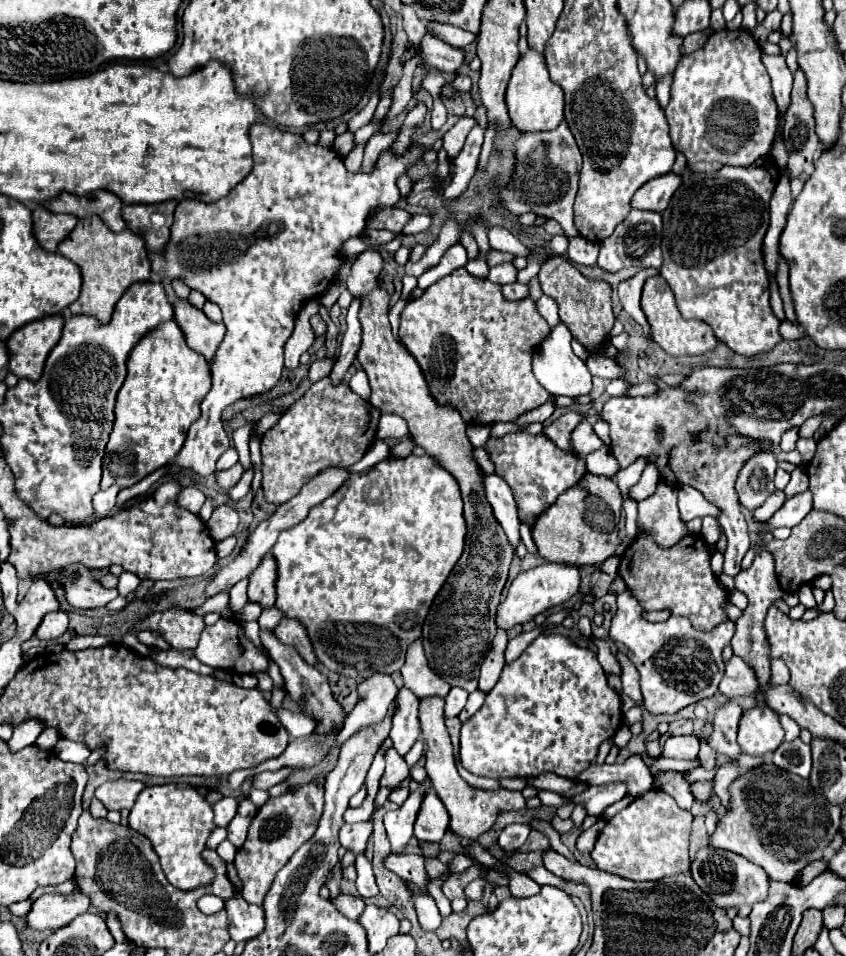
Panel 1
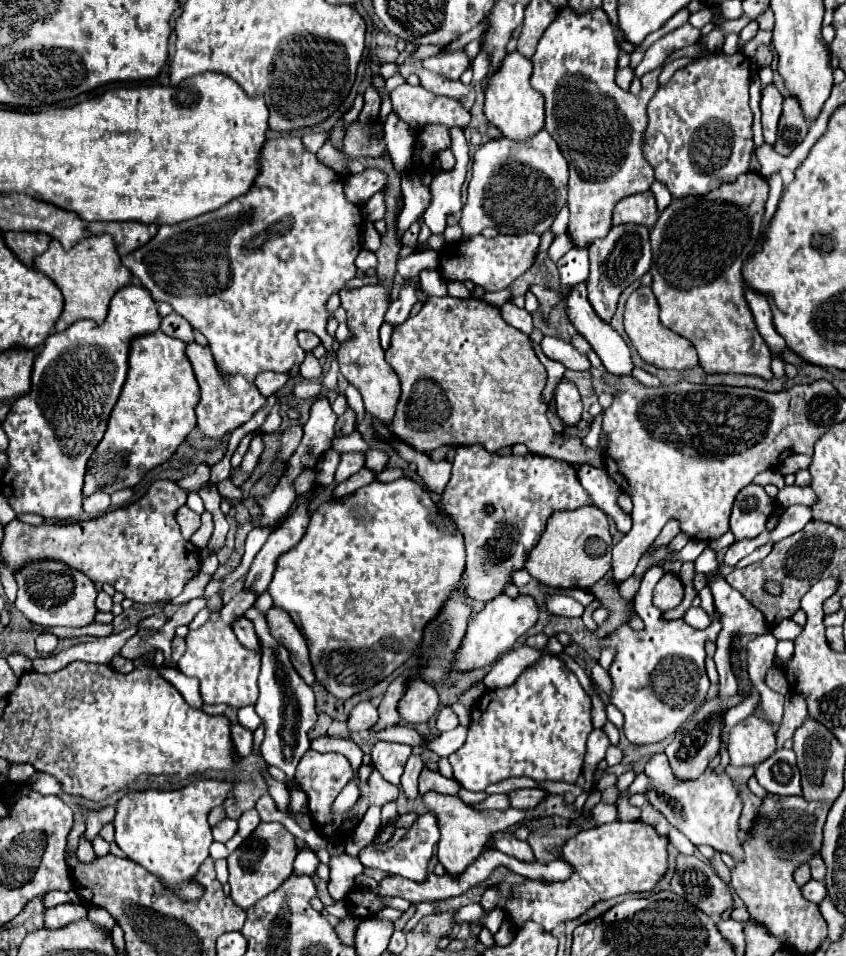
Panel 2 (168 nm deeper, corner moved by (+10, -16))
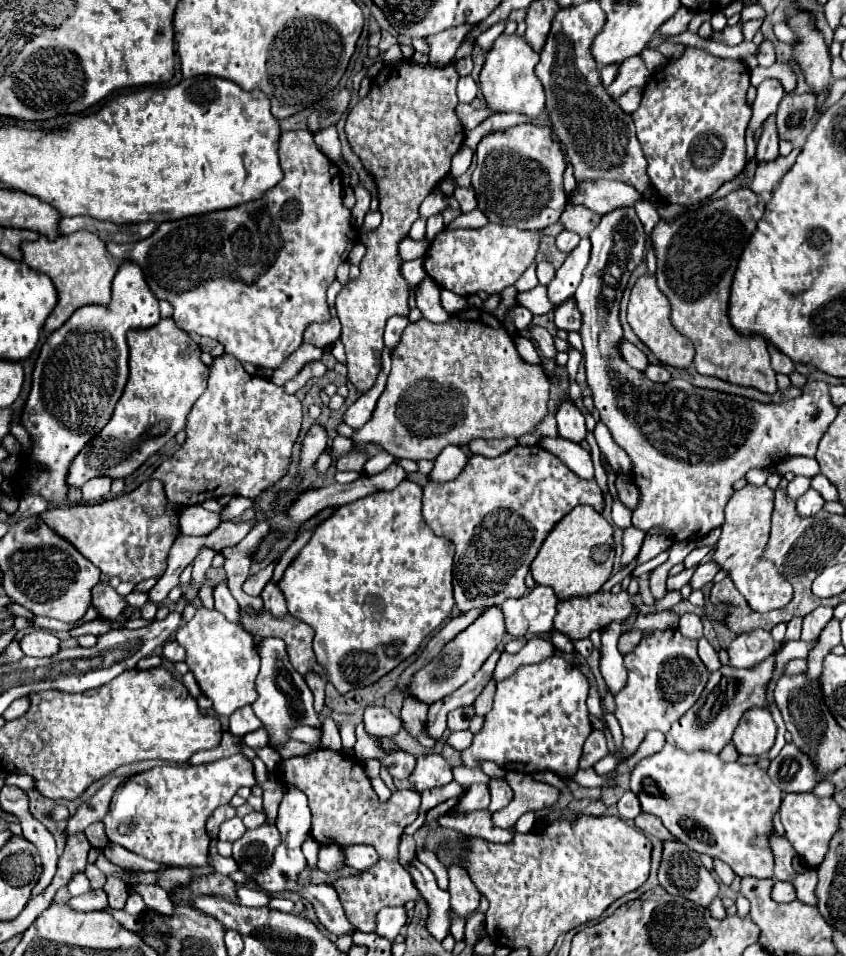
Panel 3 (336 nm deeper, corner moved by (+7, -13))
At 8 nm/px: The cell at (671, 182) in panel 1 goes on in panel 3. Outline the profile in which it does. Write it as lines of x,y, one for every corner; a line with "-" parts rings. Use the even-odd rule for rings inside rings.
586,181
576,187
570,203
580,203
598,215
612,213
612,209
622,209
624,205
636,205
642,201
642,195
636,193
630,185
620,181

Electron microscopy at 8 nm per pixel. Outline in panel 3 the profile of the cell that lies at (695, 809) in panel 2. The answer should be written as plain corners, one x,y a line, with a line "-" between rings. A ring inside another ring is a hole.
664,745
658,753
642,759
632,775
630,789
638,795
642,811
656,815
662,823
676,835
684,845
694,849
696,853
708,853
710,857
720,857
726,861
734,873
740,877
772,877
772,853
768,847
768,837
774,833
772,817
782,801
782,791
768,779
766,771
756,765
740,765
740,763
724,763
718,755
708,753
684,753
672,745

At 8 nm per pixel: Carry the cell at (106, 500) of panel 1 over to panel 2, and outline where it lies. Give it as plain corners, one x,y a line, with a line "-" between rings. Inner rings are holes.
99,490
83,498
83,510
85,510
85,514
91,516
91,518
105,514
105,512
109,510
109,506
111,506
111,502
109,502
109,494
99,492

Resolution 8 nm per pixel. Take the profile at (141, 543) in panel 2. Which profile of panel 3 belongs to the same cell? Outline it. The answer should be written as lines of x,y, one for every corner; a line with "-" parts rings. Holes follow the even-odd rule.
158,479
144,481
136,491
102,501
98,505
62,505
48,509
40,515
40,521
50,525
50,529
72,543
104,575
120,577
122,583
132,585
138,585
150,577
162,577
172,541
176,541
180,535
178,505
168,501

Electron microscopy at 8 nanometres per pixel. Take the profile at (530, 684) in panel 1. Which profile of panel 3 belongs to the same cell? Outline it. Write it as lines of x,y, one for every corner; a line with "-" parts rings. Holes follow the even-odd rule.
554,655
542,663
520,667
512,677
496,685
494,707
484,717
484,727
474,735
472,745
460,751
462,765
470,769
480,769
482,761
494,761
506,771
520,771
528,775
540,771
552,771
564,779
570,779
578,771
582,745
592,731
586,697
588,697
588,679
580,673
580,669
566,663
566,659
560,655

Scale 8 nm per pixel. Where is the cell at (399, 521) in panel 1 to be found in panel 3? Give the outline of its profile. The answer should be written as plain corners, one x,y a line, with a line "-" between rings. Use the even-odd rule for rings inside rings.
404,479
392,491
372,493
372,497
362,497
360,501
352,501
352,505
338,507
332,517
314,529
310,541
278,581
290,615
314,629
314,655
326,671
328,681
340,693
376,683
398,663
414,655
424,637
428,637
454,607
452,541
428,529
420,505
422,487

